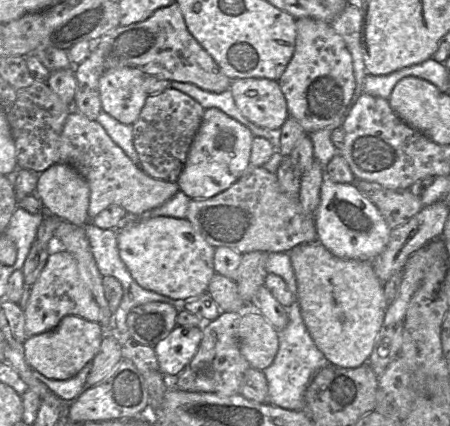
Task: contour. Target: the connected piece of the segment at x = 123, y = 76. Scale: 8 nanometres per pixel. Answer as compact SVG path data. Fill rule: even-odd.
M133 67L106 70L100 78L102 110L123 124L133 124L148 94L143 89L146 75Z

